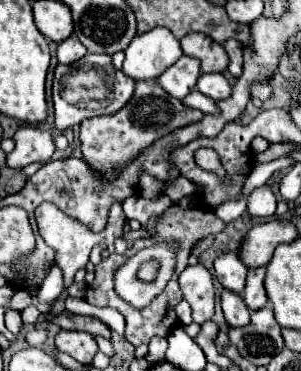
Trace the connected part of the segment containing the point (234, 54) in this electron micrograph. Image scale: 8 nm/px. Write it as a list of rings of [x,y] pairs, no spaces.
[[[227,40],[223,46],[229,54],[229,72],[239,78],[243,72],[243,46],[237,40]]]

